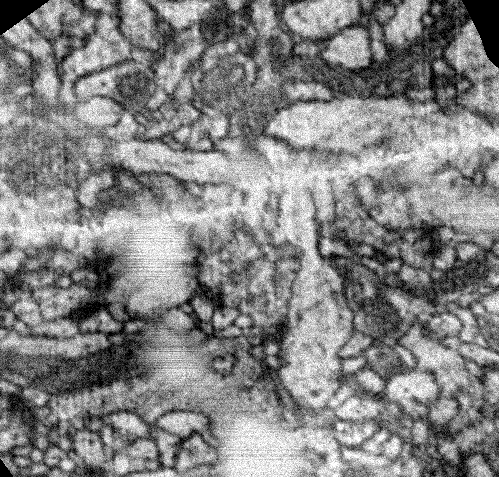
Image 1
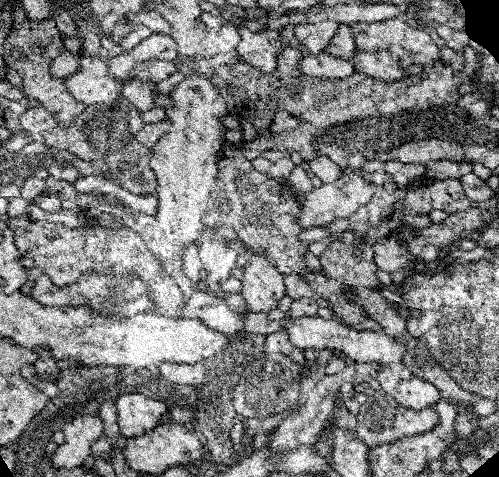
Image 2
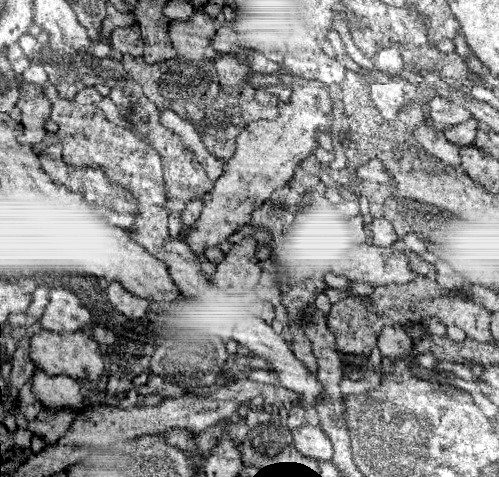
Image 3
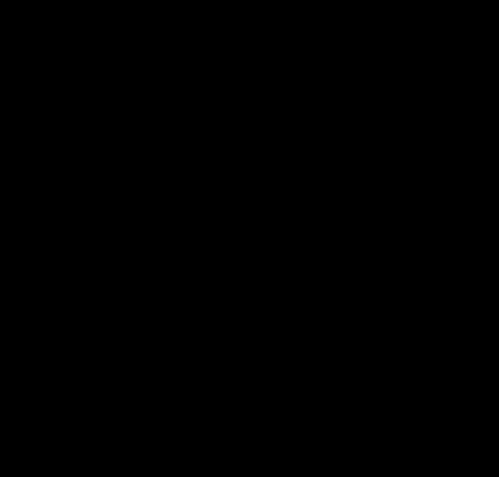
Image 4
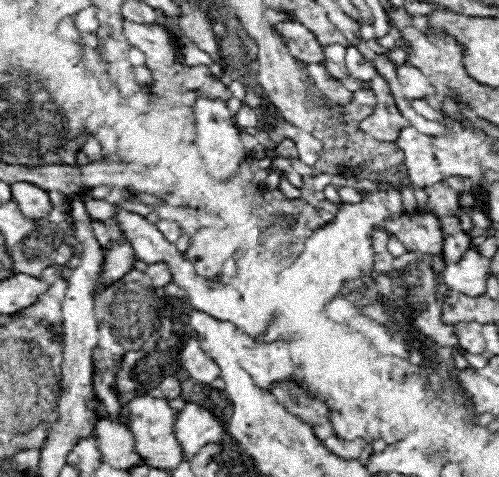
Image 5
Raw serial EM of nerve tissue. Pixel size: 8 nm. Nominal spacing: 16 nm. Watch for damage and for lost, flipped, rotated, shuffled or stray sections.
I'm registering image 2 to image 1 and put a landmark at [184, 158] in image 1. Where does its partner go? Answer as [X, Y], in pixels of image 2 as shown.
[333, 342]

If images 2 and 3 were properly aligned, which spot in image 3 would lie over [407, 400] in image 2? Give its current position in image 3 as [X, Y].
[301, 443]

